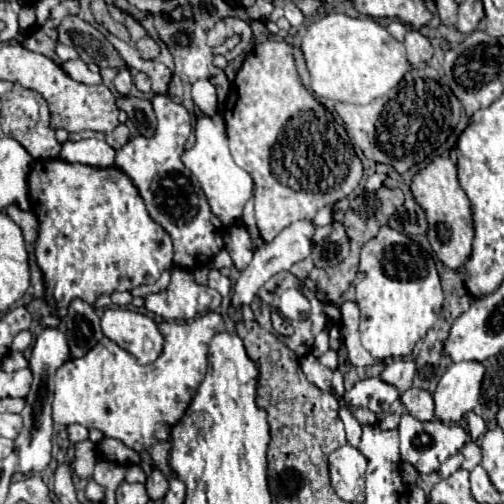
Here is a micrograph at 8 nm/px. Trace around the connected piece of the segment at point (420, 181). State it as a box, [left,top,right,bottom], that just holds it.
[410,158,474,270]

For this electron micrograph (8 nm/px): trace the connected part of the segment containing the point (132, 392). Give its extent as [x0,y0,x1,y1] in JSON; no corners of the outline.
[52,312,224,452]

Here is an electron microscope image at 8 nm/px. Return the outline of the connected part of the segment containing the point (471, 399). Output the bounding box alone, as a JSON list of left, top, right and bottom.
[434,360,484,424]

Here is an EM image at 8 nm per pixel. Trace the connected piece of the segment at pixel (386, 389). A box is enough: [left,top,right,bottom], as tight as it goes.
[344,378,400,414]

